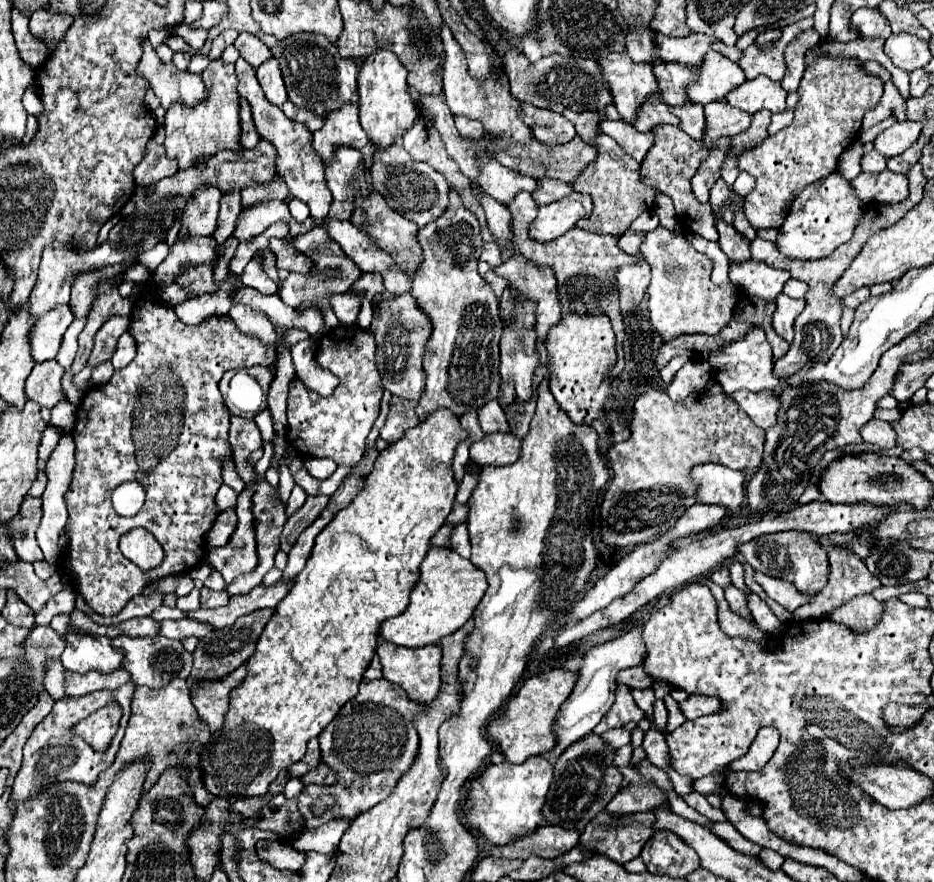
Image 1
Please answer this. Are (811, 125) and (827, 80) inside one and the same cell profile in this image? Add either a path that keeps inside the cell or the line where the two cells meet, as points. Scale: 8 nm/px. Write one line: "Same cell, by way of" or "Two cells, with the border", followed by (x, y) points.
Same cell, by way of (818, 126), (821, 86)

